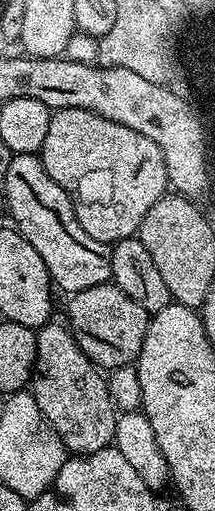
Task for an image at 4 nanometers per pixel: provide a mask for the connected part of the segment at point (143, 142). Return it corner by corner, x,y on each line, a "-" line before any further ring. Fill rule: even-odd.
92,109
54,110
49,119
49,131
45,135
41,160
45,171
49,171
49,179
53,179
53,183
57,183
57,187
69,195
77,223
85,227
92,239
101,239
101,243
109,246
126,237
136,236
141,219
145,219
149,207
153,207
153,203
164,197
169,189
165,155
161,155
161,147
157,147
153,139
141,135
141,131
113,123
113,119
105,119

